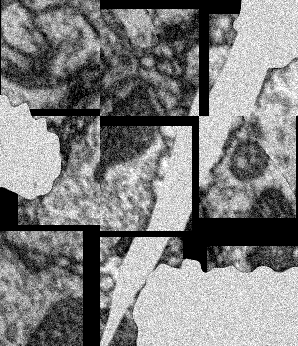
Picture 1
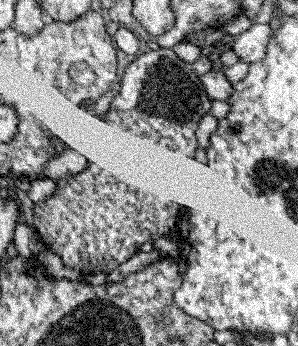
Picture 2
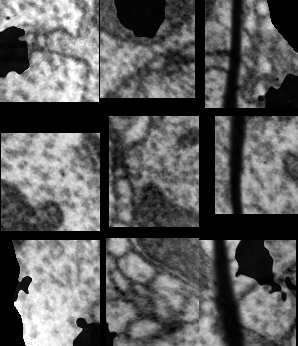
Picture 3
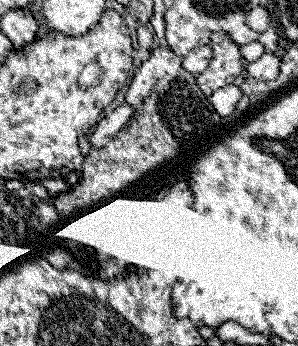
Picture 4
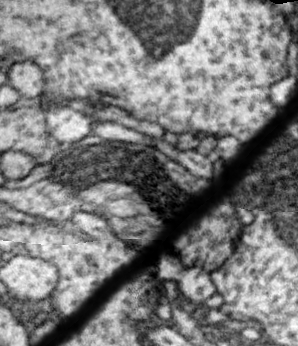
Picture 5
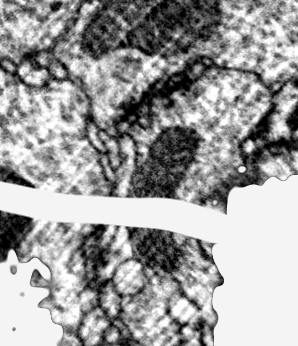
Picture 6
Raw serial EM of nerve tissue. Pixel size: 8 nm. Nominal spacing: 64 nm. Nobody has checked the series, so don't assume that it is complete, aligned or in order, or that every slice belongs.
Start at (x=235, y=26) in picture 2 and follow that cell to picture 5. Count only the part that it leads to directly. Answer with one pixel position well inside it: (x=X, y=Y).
(x=7, y=96)

